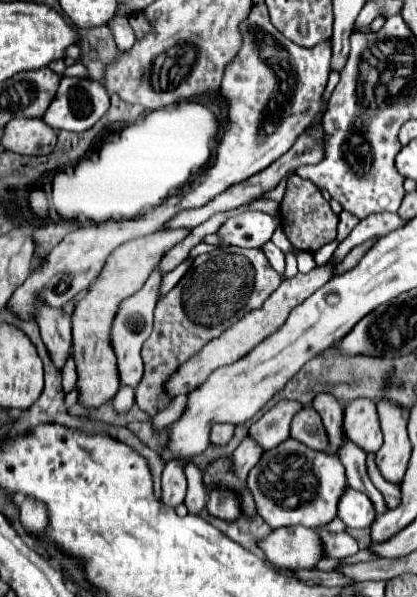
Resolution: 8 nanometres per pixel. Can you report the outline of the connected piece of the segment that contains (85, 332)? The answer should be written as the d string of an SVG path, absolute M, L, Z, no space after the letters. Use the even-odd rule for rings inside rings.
M170 229L170 231L156 231L144 237L138 237L136 241L128 241L120 245L106 261L102 273L98 279L90 285L88 293L80 299L80 305L76 305L76 313L72 315L72 335L74 335L74 361L76 361L76 389L78 389L78 403L84 407L100 407L106 401L110 401L120 381L116 381L116 357L108 345L108 329L112 327L112 315L116 315L118 303L124 297L130 297L144 285L148 279L148 273L152 273L152 265L162 259L162 255L172 249L176 243L180 243L190 231L184 229Z

